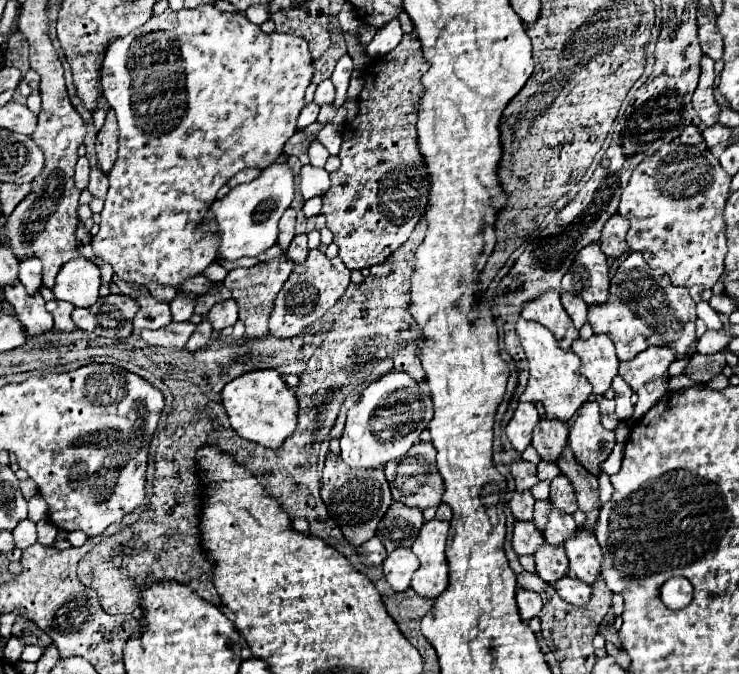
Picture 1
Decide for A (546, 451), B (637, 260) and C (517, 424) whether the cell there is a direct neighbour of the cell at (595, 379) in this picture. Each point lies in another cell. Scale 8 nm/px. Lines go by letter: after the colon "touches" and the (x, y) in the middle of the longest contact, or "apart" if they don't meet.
A: apart
B: touches (611, 341)
C: apart

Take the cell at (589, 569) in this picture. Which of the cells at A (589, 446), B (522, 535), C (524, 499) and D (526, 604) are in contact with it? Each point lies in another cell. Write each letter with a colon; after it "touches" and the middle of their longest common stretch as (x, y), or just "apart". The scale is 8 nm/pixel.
A: apart
B: apart
C: apart
D: apart

